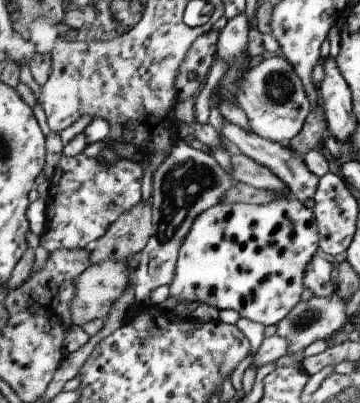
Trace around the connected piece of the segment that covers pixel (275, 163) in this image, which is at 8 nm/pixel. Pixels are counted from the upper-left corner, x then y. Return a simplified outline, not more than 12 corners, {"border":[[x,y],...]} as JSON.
{"border":[[226,120],[220,134],[269,168],[292,198],[313,199],[320,178],[304,157]]}

